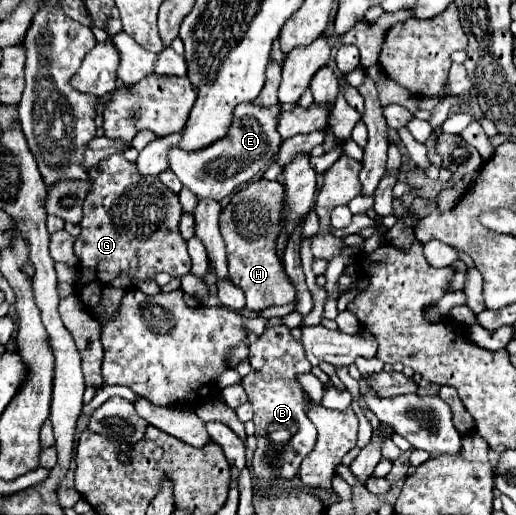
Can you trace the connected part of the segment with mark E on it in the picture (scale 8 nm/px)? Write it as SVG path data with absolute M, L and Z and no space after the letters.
M251 102L239 104L233 112L233 124L225 138L217 140L217 144L209 144L209 148L201 148L201 152L185 152L181 148L173 148L169 152L169 166L177 174L177 178L199 198L213 198L223 200L229 196L239 184L253 180L259 170L263 172L267 166L273 164L279 144L283 142L275 120L281 112L281 106L275 108L259 108Z

